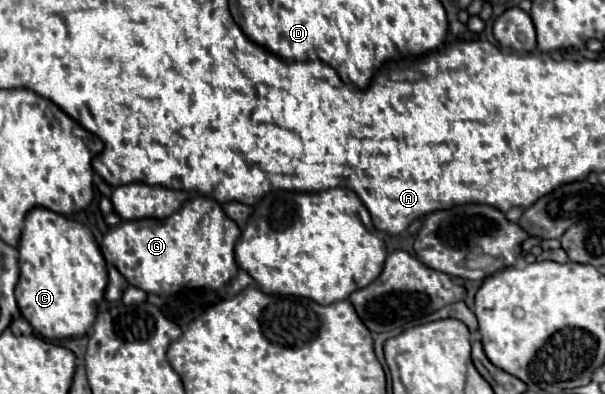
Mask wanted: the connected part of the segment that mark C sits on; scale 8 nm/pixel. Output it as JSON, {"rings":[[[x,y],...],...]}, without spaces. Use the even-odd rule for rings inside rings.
{"rings":[[[36,207],[26,215],[18,245],[20,275],[16,285],[16,301],[22,315],[44,339],[70,339],[84,337],[92,327],[98,305],[104,299],[104,289],[108,283],[106,261],[92,231],[82,223],[54,213],[44,207]]]}

